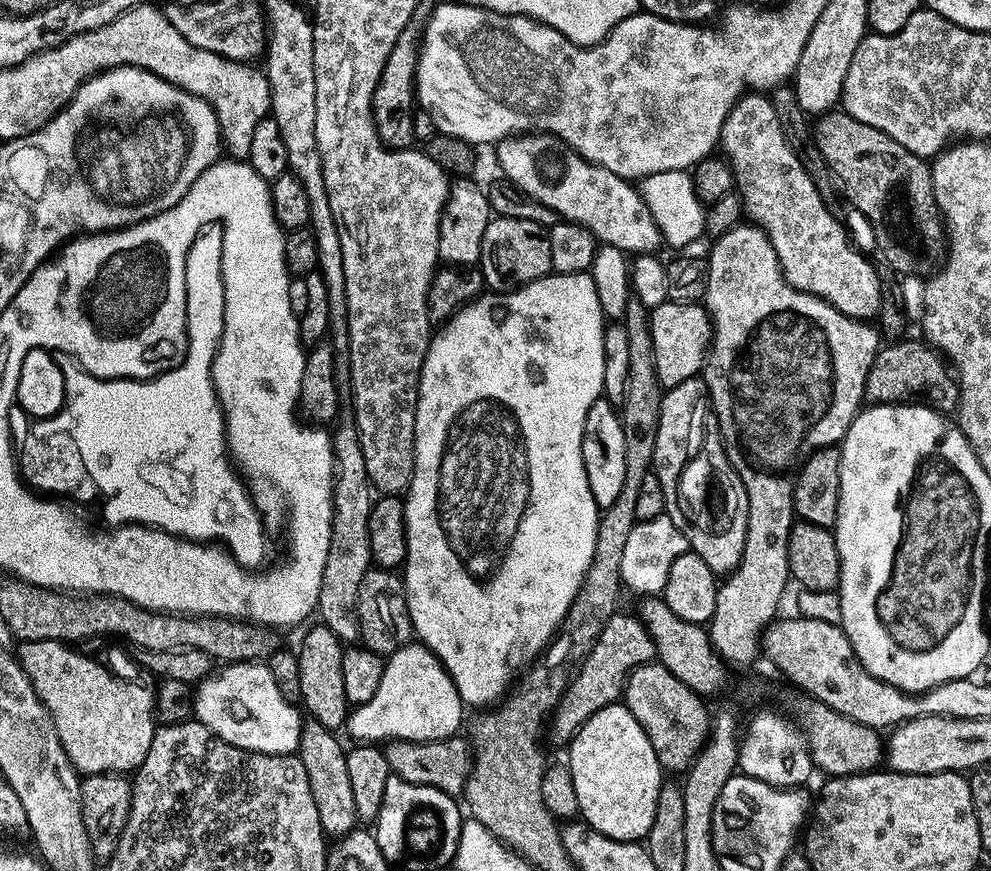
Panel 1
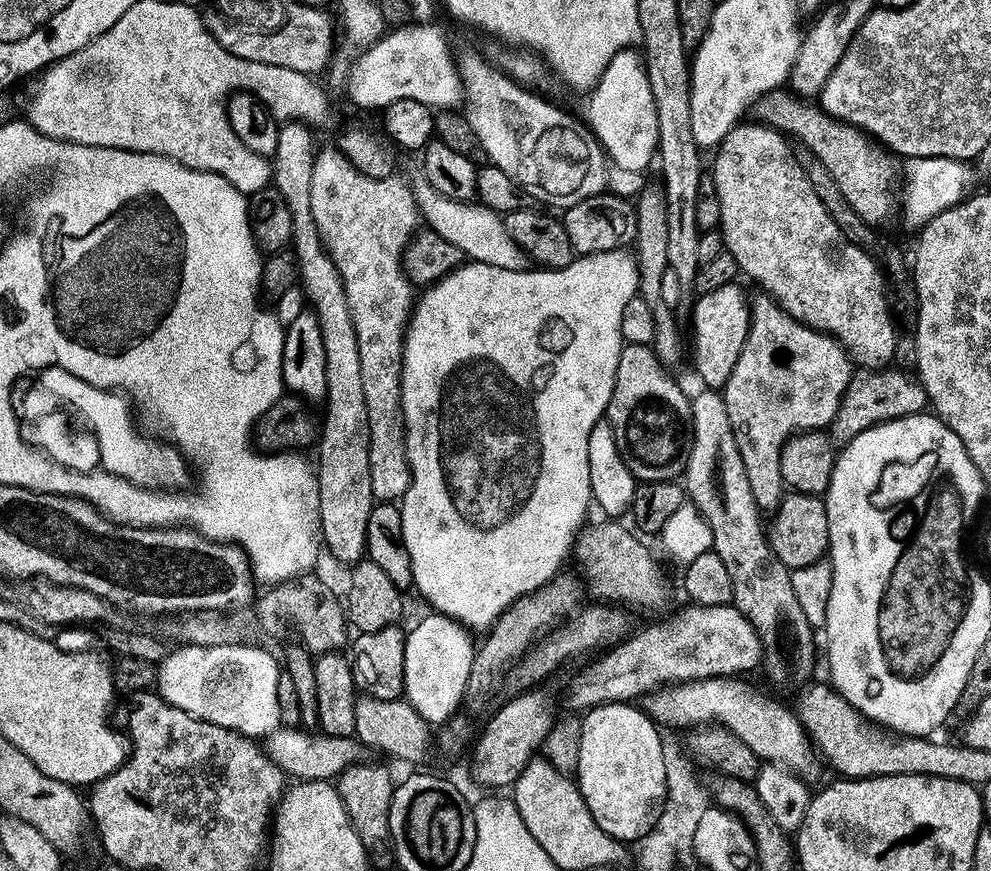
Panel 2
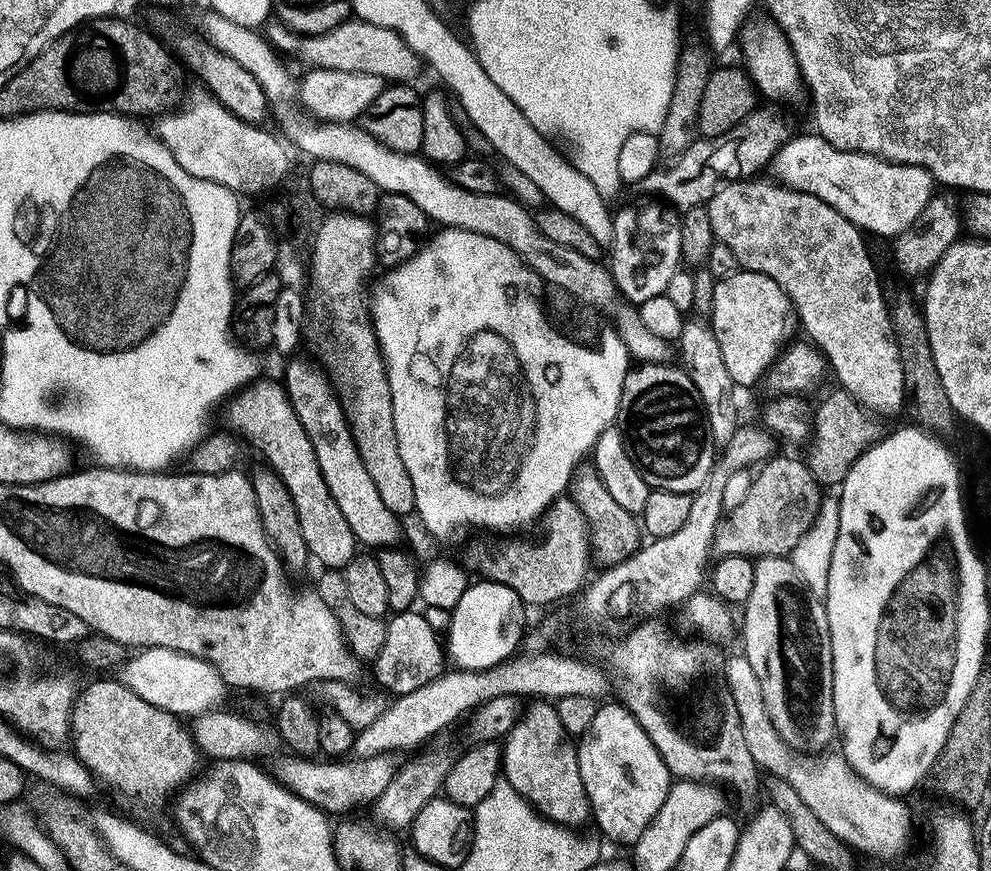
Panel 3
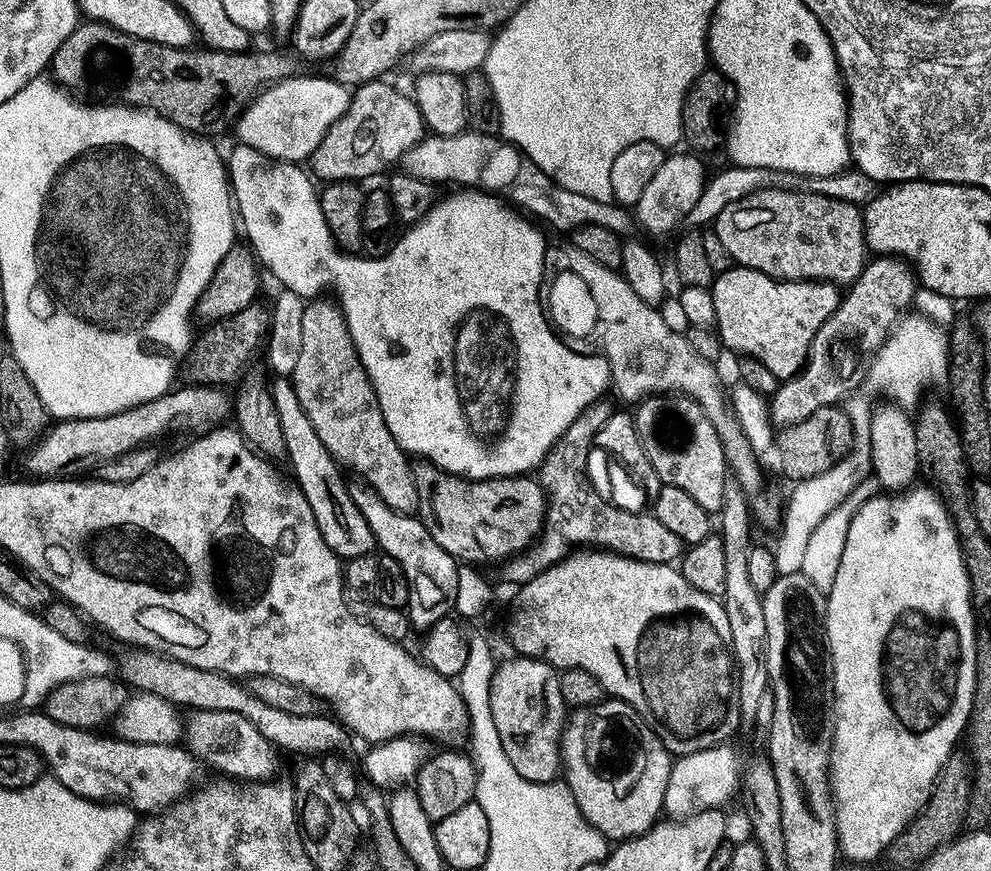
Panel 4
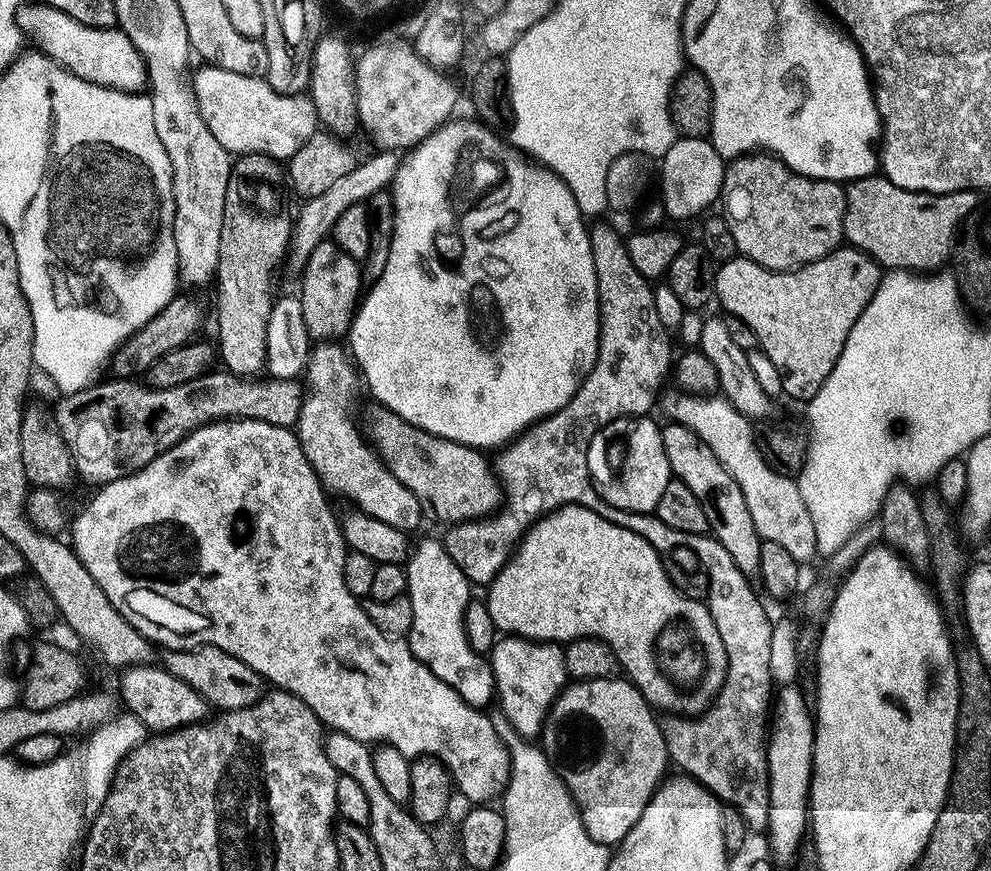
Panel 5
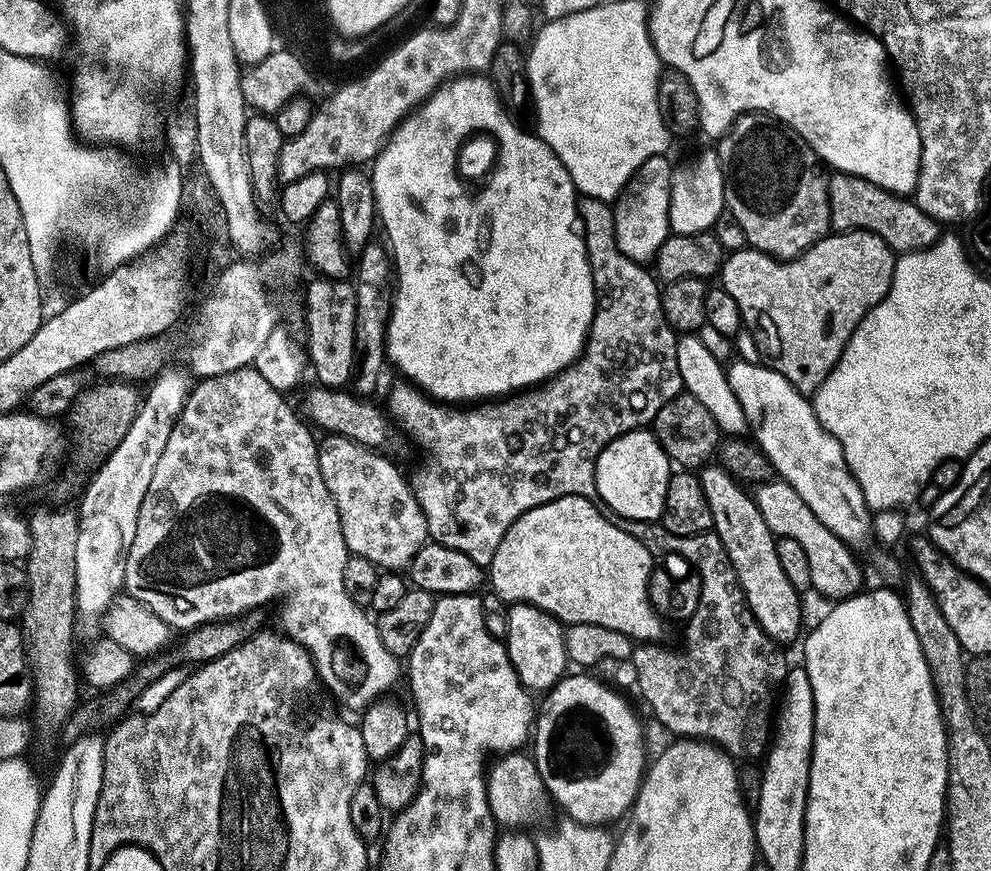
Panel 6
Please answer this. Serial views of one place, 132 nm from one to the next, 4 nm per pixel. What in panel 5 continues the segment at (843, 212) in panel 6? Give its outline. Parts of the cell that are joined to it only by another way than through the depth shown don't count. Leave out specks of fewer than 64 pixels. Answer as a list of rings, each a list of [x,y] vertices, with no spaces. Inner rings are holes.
[[[883,174],[864,176],[861,180],[851,181],[844,190],[846,198],[844,240],[851,247],[858,248],[861,252],[871,256],[885,269],[921,274],[931,273],[944,266],[947,260],[949,263],[958,243],[958,233],[962,228],[960,219],[964,216],[964,204],[970,203],[972,196],[971,191],[947,192],[941,196],[935,196],[932,192],[911,192],[894,186],[894,182],[890,182]]]

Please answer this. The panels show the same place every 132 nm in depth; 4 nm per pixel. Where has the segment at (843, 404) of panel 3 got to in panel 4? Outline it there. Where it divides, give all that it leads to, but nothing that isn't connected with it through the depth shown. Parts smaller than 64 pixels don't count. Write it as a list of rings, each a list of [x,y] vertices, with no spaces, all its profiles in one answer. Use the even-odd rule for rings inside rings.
[[[833,406],[814,410],[810,418],[802,422],[794,422],[788,427],[781,427],[775,437],[781,460],[778,468],[792,479],[792,482],[809,480],[822,474],[832,464],[837,464],[849,451],[854,443],[854,427],[852,420],[843,412],[843,407]]]

